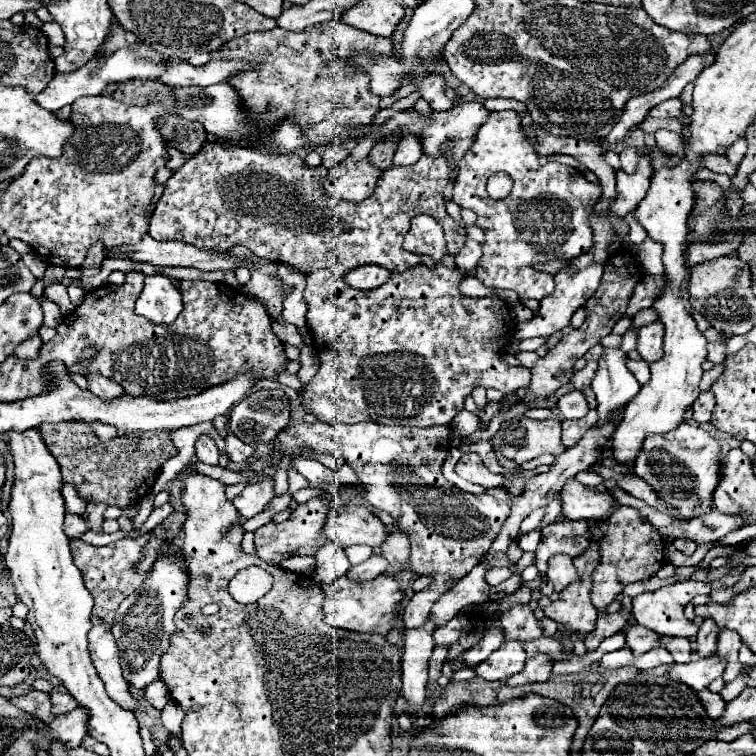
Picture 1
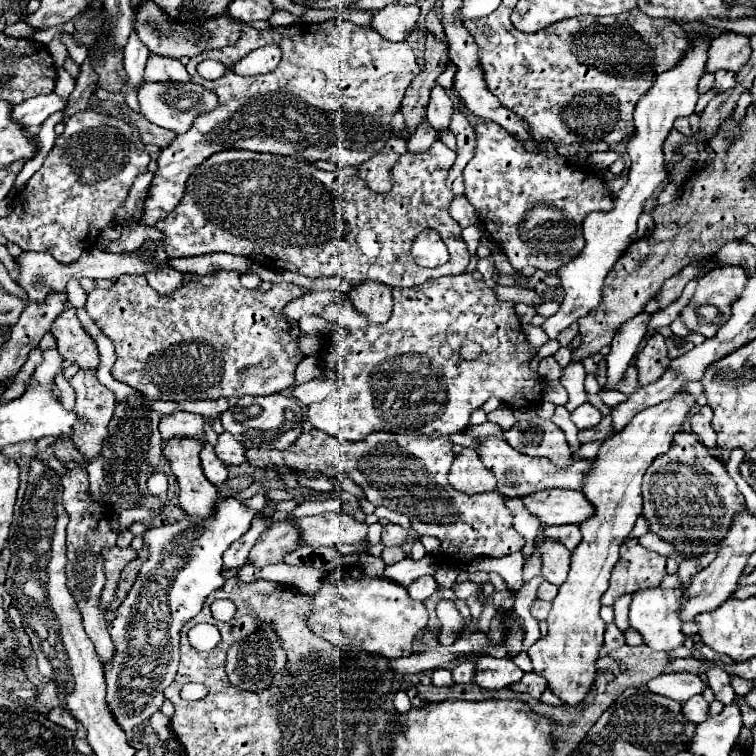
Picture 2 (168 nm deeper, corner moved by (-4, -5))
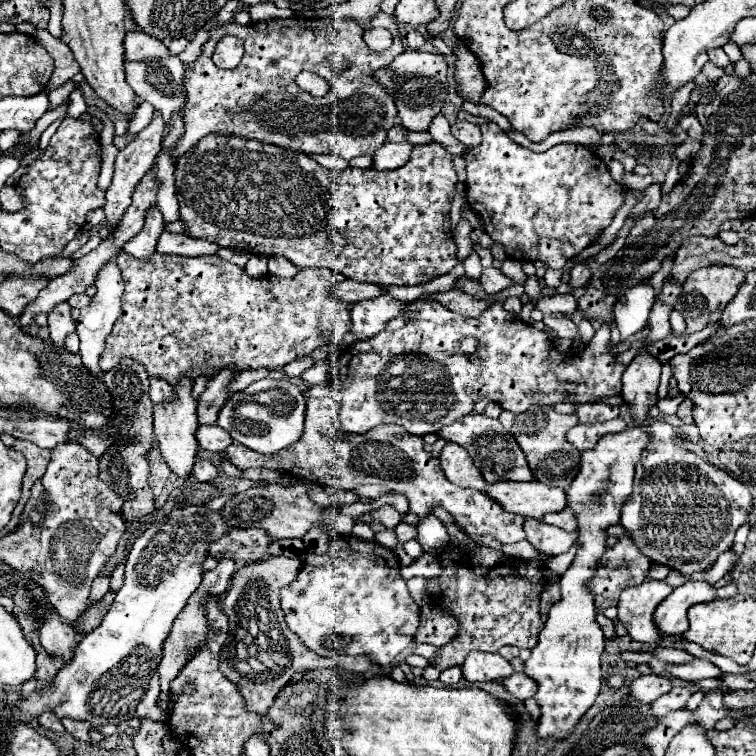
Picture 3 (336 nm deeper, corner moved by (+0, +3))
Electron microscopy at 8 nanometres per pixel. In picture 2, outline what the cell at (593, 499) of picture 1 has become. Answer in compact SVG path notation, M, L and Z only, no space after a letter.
M544 490L524 496L522 502L544 526L580 524L582 520L588 520L594 510L580 490Z

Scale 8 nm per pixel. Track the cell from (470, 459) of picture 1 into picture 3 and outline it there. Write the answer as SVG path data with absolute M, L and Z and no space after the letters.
M448 442L440 452L440 464L446 478L456 486L466 486L476 490L488 488L488 482L484 480L482 472L474 466L466 448L462 448L460 444Z

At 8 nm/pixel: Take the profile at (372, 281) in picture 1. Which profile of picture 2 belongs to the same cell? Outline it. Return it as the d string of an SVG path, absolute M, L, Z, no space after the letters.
M364 282L348 296L352 306L374 324L384 324L392 314L392 292L380 282Z

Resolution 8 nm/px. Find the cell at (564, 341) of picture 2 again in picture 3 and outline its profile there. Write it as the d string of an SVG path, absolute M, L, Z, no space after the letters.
M574 312L572 316L570 316L574 322L576 322L576 326L580 328L580 340L582 342L588 342L592 336L594 336L594 326L592 326L592 322L588 322L586 318L582 318L578 312Z

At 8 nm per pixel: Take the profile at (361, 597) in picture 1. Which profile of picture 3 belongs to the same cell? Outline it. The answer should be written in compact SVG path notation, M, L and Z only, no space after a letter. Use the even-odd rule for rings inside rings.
M336 536L330 539L330 548L328 548L328 554L308 556L306 558L306 564L302 566L298 578L288 586L288 588L282 588L280 590L280 598L282 598L282 612L284 612L284 618L286 618L286 624L290 626L290 630L294 634L300 636L300 640L314 652L318 652L320 656L328 656L328 654L350 654L350 656L358 656L358 654L368 654L372 656L372 660L376 664L380 664L382 668L388 668L390 662L406 648L410 646L410 642L414 640L414 634L420 626L420 606L412 600L408 588L406 588L406 580L400 576L400 562L396 558L396 554L390 550L390 548L384 548L378 544L378 548L370 548L366 542L358 539L355 536ZM313 557L324 557L320 562L315 562ZM310 558L310 559L309 559Z

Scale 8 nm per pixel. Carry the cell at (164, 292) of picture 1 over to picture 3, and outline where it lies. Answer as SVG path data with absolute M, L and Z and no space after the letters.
M152 208L152 212L148 212L148 220L144 228L132 240L128 240L122 250L138 260L148 260L156 252L156 244L162 234L162 228L164 228L164 220L160 216L160 210Z

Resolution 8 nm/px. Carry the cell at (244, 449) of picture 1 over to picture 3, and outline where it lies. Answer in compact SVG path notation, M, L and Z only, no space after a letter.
M216 424L200 426L198 432L196 432L196 440L198 440L200 448L210 450L210 452L218 452L218 454L226 452L226 448L234 442L230 438L230 434L224 428L218 428Z

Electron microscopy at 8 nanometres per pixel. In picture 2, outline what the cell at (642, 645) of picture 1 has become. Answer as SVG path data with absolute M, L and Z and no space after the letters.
M606 624L606 638L604 638L604 644L606 644L610 650L624 646L624 634L616 628L616 624Z

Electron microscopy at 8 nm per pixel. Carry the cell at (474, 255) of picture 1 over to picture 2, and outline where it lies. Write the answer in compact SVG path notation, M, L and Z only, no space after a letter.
M492 256L478 260L478 272L482 274L484 280L490 280L494 276L494 260L492 260Z

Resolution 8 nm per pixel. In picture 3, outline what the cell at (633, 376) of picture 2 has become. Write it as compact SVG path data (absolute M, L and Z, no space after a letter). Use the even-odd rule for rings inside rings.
M460 276L456 278L454 290L464 290L470 296L492 300L492 304L478 318L464 318L448 310L442 302L434 298L418 298L406 302L404 314L414 314L408 318L404 327L394 331L383 331L383 338L368 338L362 342L354 342L350 350L340 352L332 358L332 366L344 368L344 382L336 390L340 402L340 424L350 434L364 434L378 424L398 424L416 436L424 436L428 432L438 432L440 428L454 424L456 420L474 412L474 404L482 398L490 398L500 404L504 410L520 414L528 410L532 404L556 404L562 402L564 394L576 394L576 402L594 402L600 396L618 396L622 392L622 374L626 366L614 362L614 354L608 348L610 328L598 328L592 342L582 352L558 352L544 330L532 328L522 322L516 314L504 310L504 300L510 296L524 296L522 284L512 284L504 292L488 294L480 288L476 278ZM466 336L474 336L478 340L478 350L470 356L460 354L460 340Z

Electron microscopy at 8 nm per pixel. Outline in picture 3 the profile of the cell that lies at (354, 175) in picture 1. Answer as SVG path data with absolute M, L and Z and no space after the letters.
M394 126L388 130L386 142L374 152L372 156L372 168L374 170L396 170L404 162L408 162L408 156L412 152L412 144L404 138L404 126Z

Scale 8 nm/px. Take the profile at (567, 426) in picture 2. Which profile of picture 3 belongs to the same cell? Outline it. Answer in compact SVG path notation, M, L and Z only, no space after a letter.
M628 426L624 432L606 434L592 450L582 452L580 470L568 488L568 506L578 520L576 558L570 568L560 576L560 600L550 606L548 620L538 636L538 644L532 648L526 660L524 672L538 682L536 700L542 706L538 720L540 738L566 738L572 734L576 722L594 704L600 684L600 656L604 652L604 632L596 622L596 606L590 582L596 574L598 560L606 552L606 528L620 524L622 506L632 496L634 466L640 460L646 446L652 442L650 434L640 426Z

